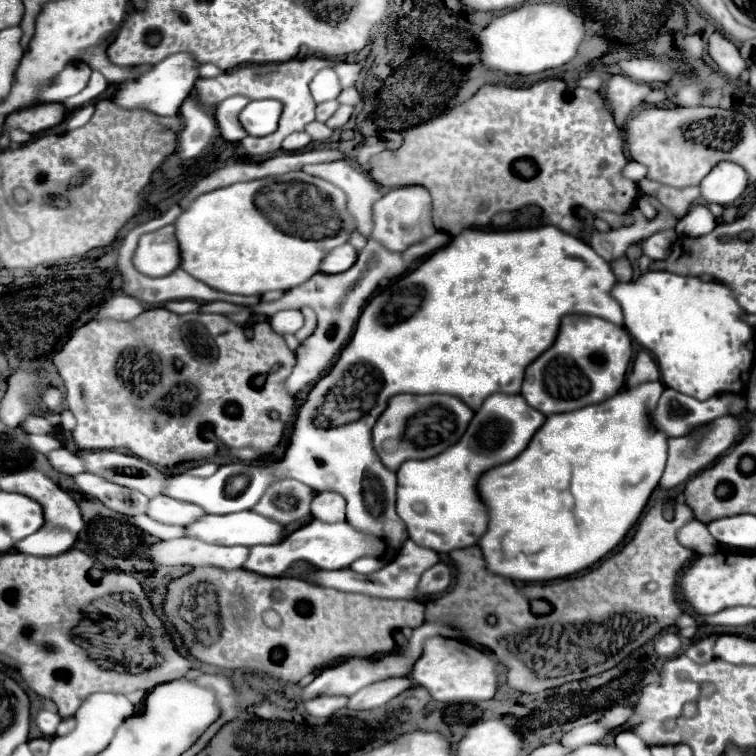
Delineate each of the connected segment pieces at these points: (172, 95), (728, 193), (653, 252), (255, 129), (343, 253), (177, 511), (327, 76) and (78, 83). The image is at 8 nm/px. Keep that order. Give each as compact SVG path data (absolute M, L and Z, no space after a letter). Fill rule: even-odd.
M179 52L153 66L153 70L145 72L139 80L123 82L119 86L115 102L123 108L143 108L159 116L177 116L181 102L189 96L197 78L199 78L199 62L195 62L195 58L189 52Z
M721 162L699 184L701 186L701 196L707 202L729 206L747 188L747 184L749 184L747 178L749 176L747 176L745 168L741 168L739 164L735 164L735 162Z
M663 230L663 232L657 232L651 238L643 240L641 250L651 260L665 260L669 256L669 250L671 250L675 240L677 240L675 230Z
M253 100L241 112L241 124L249 136L273 134L279 126L281 102L277 100Z
M343 244L341 248L335 248L333 252L329 252L329 256L325 258L325 264L321 266L321 272L341 274L341 272L349 270L355 262L357 262L355 248L351 244Z
M157 496L149 502L149 512L151 518L165 522L165 524L193 524L199 518L203 518L207 512L197 506L197 504L189 504L189 502L181 502L169 496Z
M325 68L321 70L315 80L312 80L310 85L310 92L315 102L321 104L321 102L327 102L327 100L333 100L339 96L341 92L341 84L339 84L339 78L337 74L331 70L331 68Z
M85 62L69 64L49 86L41 90L45 102L59 102L63 104L67 98L79 94L91 76L91 68Z

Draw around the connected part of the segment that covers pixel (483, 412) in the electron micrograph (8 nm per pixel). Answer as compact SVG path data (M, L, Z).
M493 394L475 412L465 436L453 448L429 460L401 464L397 470L397 514L407 524L409 538L439 554L477 544L489 522L489 510L477 490L481 472L517 458L543 422L545 414L531 408L521 394Z

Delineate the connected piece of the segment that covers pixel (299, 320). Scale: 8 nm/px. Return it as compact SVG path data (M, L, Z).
M287 310L287 316L289 318L285 318L285 312L277 312L269 318L271 328L282 336L297 332L304 324L304 316L300 310Z

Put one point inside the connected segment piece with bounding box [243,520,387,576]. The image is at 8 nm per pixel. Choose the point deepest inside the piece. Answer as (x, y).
(326, 546)

